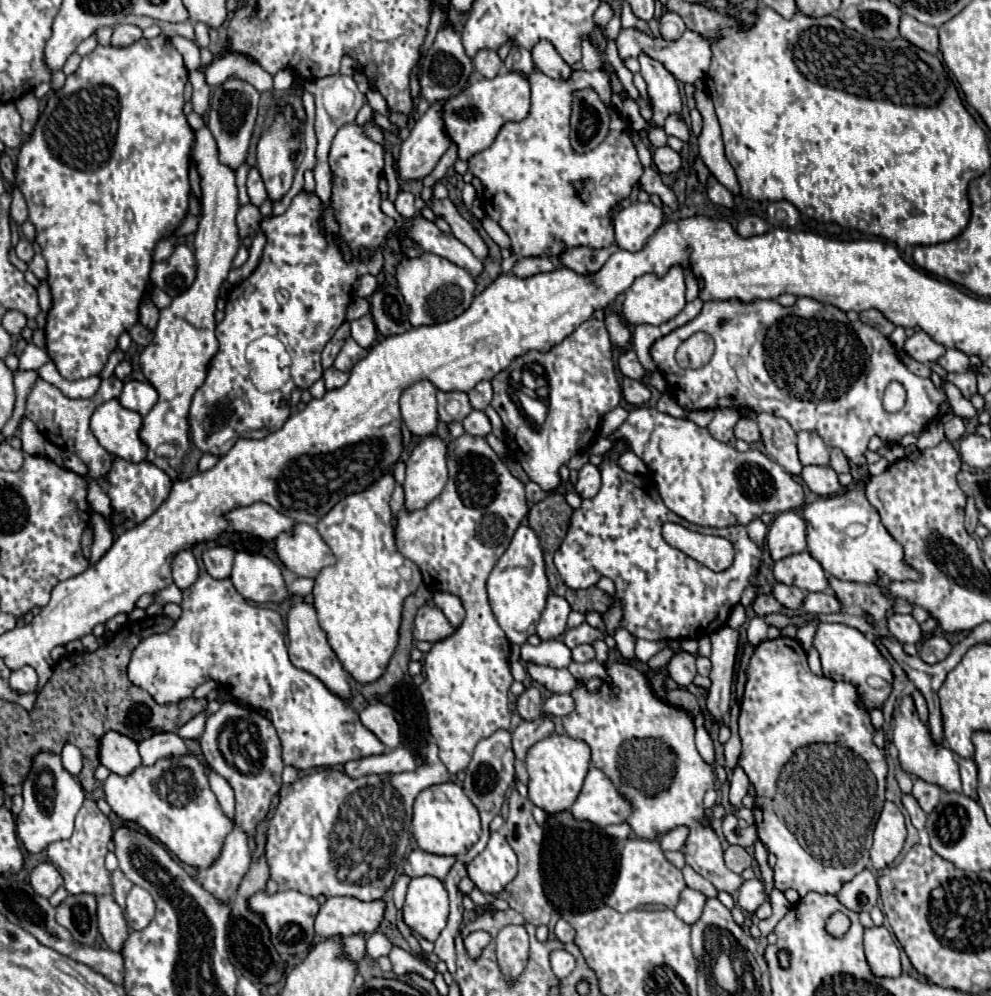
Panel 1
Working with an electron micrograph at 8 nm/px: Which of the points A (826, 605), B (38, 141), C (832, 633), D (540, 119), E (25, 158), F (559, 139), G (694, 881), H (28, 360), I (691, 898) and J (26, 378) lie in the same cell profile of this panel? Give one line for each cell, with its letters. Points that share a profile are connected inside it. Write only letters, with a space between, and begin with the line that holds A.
A
B E
C
D F
G
H
I
J

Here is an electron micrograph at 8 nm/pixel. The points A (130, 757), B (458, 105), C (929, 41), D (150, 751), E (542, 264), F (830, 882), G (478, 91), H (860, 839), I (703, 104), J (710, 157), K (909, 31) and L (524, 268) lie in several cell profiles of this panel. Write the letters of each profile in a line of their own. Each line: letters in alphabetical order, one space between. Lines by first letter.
A
B G
C K
D
E L
F H
I J

